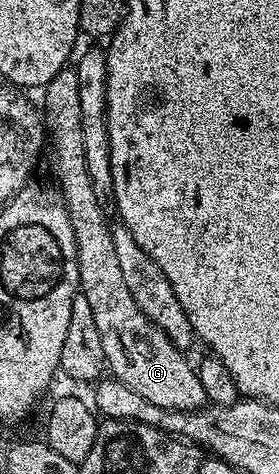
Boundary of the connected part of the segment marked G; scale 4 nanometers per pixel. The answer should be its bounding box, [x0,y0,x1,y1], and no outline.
[43,68,206,410]

